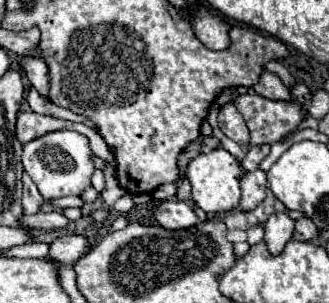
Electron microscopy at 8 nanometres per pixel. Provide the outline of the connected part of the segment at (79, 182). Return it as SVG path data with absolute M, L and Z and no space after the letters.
M55 131L23 145L25 173L35 181L43 199L79 195L83 189L87 189L91 185L91 175L95 171L91 159L93 153L89 149L87 137L73 131Z

